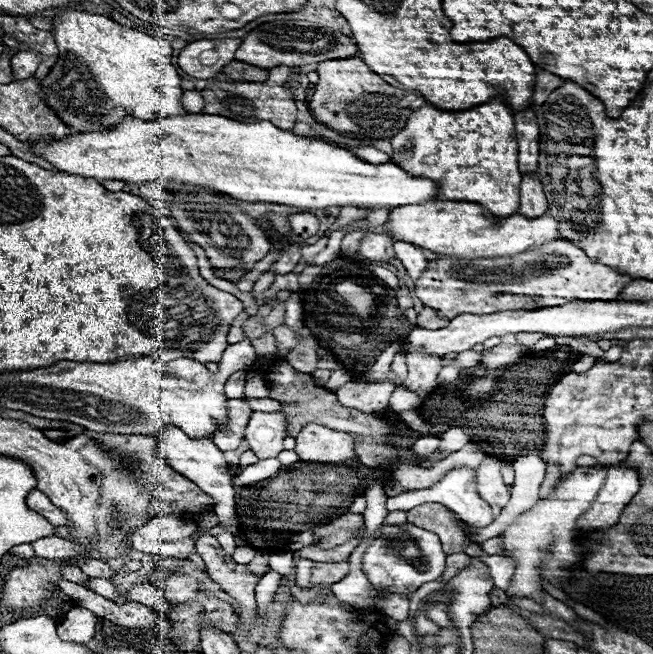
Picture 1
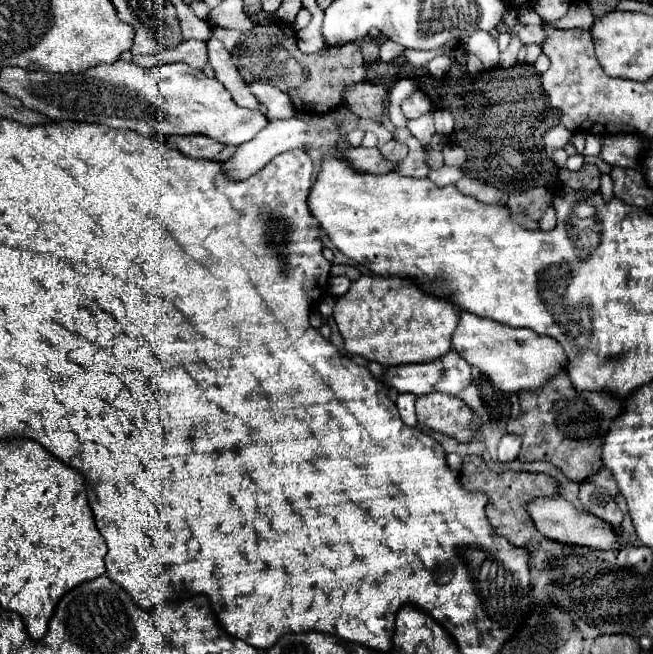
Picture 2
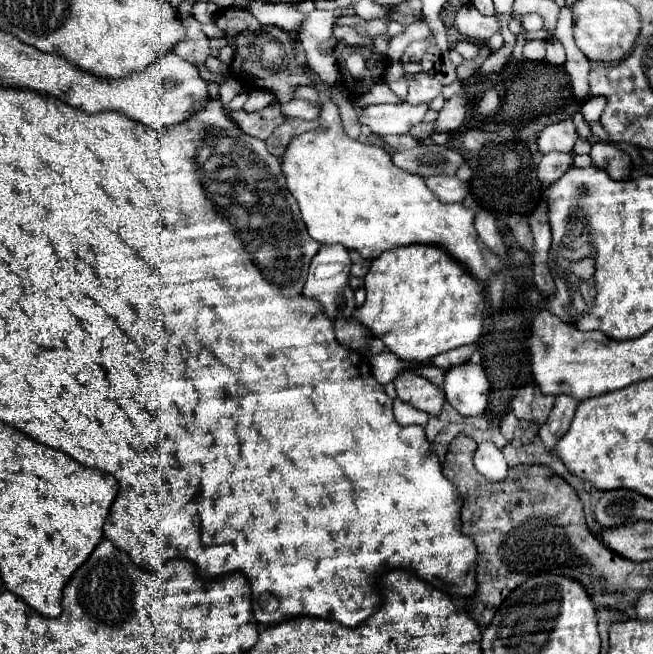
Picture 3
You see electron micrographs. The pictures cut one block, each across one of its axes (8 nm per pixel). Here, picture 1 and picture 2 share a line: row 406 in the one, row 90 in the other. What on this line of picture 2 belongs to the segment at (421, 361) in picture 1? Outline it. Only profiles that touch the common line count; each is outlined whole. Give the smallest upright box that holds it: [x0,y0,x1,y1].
[402,90,430,120]

